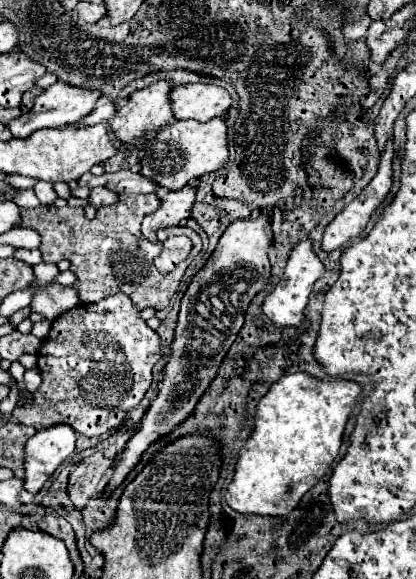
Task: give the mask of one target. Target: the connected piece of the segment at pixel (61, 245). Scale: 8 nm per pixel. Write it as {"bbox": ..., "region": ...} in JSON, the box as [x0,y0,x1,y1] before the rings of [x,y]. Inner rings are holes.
{"bbox":[18,193,202,309],"region":[[[150,193],[150,195],[120,195],[120,201],[116,201],[116,205],[108,205],[108,207],[100,207],[96,211],[94,219],[86,219],[84,217],[84,209],[76,207],[54,207],[54,205],[40,205],[36,209],[20,209],[20,225],[18,227],[30,227],[36,229],[36,233],[40,233],[42,243],[40,243],[40,251],[42,251],[42,259],[46,263],[58,263],[60,259],[68,259],[70,261],[70,271],[76,275],[76,281],[72,287],[78,289],[78,297],[82,303],[96,303],[100,299],[104,299],[106,295],[112,293],[126,293],[132,303],[136,305],[136,309],[166,309],[170,297],[176,293],[178,283],[186,271],[186,267],[190,265],[190,261],[200,253],[202,249],[202,239],[196,231],[192,229],[172,229],[172,235],[188,235],[192,241],[192,251],[188,255],[188,259],[184,259],[172,273],[160,273],[156,271],[156,267],[150,261],[150,241],[142,237],[140,233],[140,223],[144,219],[144,215],[152,213],[154,209],[158,209],[160,199]],[[120,251],[130,251],[134,255],[140,257],[118,257]]]}

